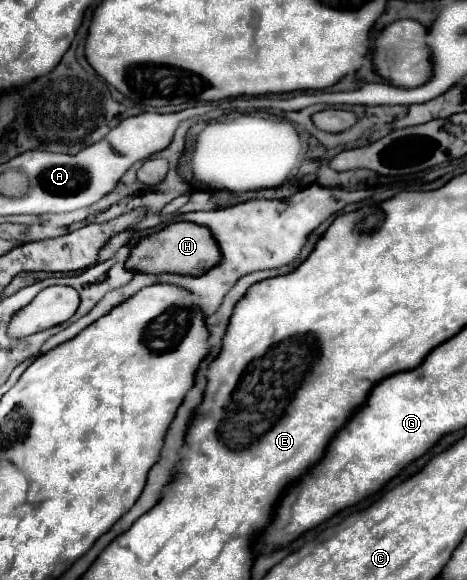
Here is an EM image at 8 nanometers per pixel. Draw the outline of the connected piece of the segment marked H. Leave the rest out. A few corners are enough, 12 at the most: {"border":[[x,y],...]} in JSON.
{"border":[[175,222],[127,260],[141,274],[201,276],[221,254],[205,226]]}

